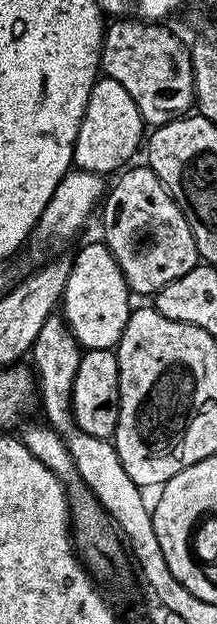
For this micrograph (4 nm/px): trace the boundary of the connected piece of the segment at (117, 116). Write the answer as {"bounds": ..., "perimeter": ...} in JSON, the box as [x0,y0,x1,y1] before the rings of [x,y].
{"bounds":[72,78,145,173],"perimeter":[[[107,78],[97,79],[90,90],[84,117],[78,126],[78,138],[74,142],[72,155],[73,165],[81,172],[119,173],[139,148],[141,151],[145,136],[145,122],[129,91],[121,82]]]}

